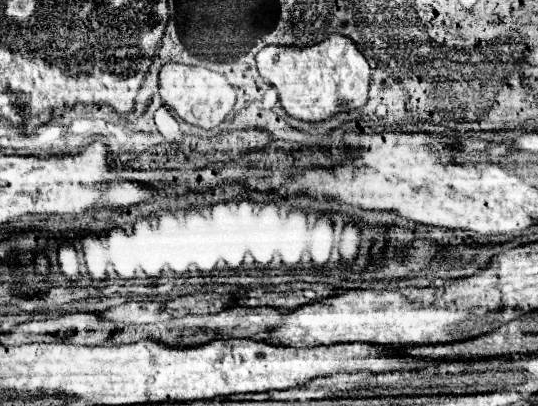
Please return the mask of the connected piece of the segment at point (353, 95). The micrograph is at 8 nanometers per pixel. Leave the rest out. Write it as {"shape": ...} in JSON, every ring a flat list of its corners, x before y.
{"shape":[[331,34,311,48,267,46,257,54,257,70,277,90,283,110,305,122,329,120,339,112,359,110,367,102,371,82,371,68,365,56,349,38,339,34]]}

